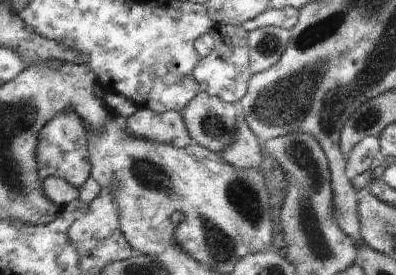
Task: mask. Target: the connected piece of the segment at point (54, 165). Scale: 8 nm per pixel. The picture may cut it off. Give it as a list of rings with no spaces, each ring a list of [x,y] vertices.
[[[66,111],[46,122],[38,134],[36,152],[38,176],[42,180],[48,176],[59,177],[80,189],[91,177],[92,171],[92,164],[88,159],[86,133],[84,122],[74,111]]]

